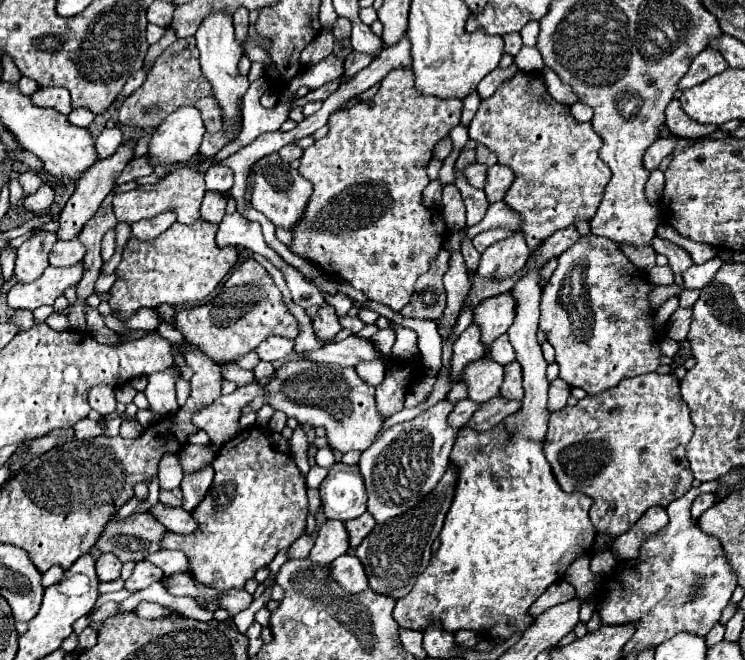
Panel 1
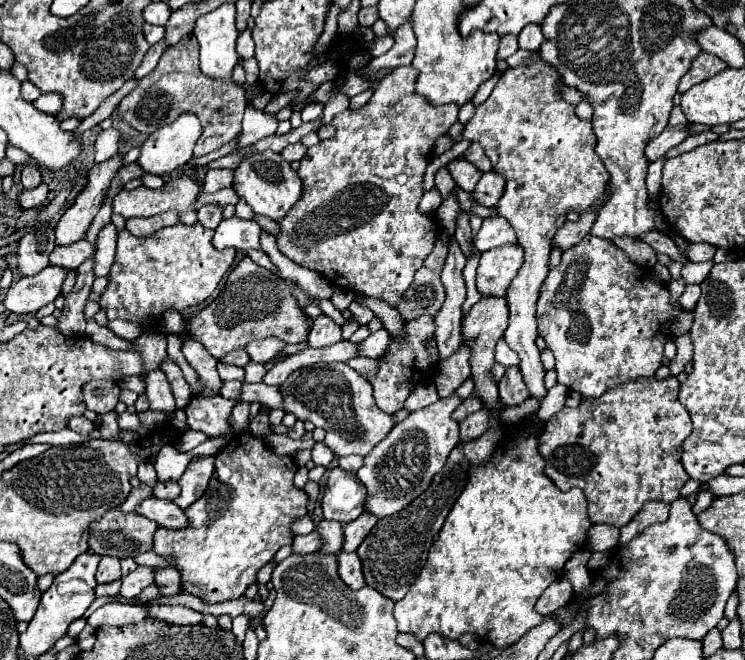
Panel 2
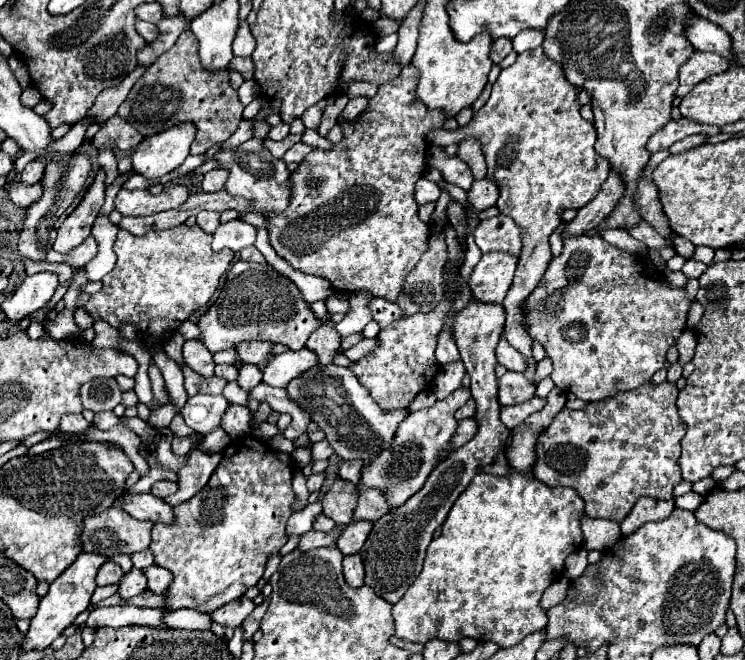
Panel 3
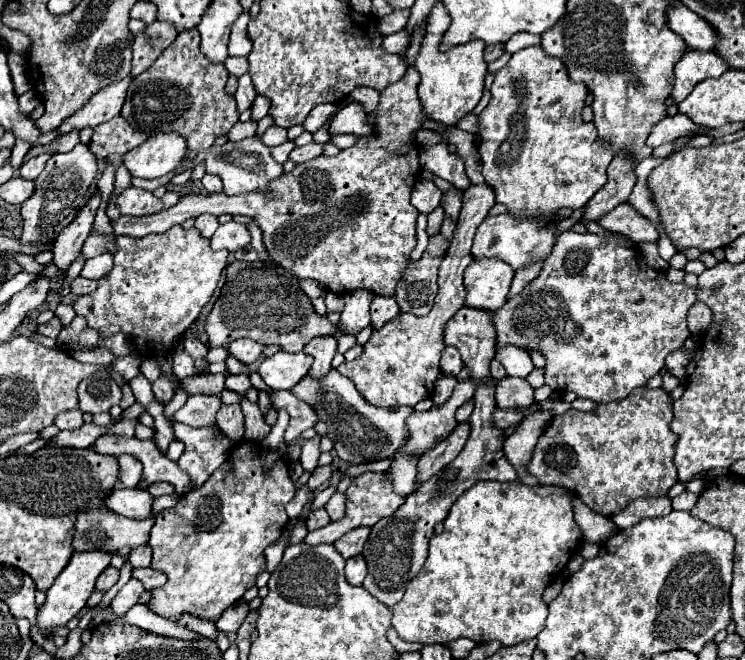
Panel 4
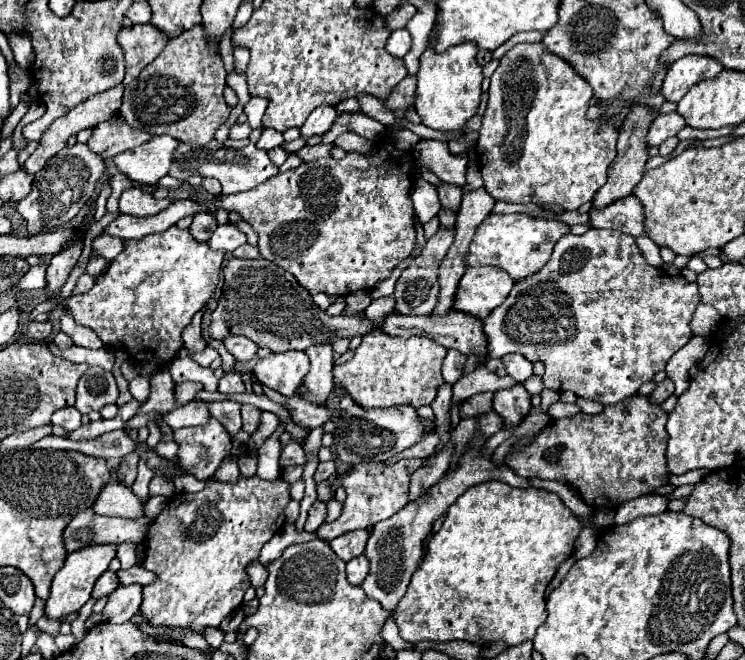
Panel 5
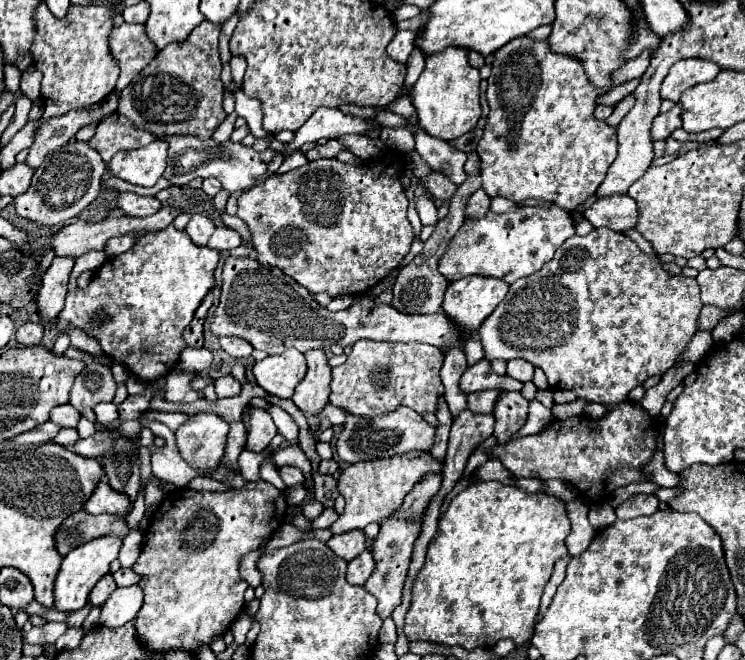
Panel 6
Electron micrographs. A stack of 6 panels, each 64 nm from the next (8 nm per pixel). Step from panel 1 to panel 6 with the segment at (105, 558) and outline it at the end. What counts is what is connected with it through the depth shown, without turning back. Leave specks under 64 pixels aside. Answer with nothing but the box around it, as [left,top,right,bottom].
[88,574,116,606]

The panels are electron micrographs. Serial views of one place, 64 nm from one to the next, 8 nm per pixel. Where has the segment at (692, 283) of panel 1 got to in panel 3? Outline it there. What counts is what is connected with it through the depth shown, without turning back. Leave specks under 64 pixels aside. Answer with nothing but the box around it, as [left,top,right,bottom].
[682,260,708,278]

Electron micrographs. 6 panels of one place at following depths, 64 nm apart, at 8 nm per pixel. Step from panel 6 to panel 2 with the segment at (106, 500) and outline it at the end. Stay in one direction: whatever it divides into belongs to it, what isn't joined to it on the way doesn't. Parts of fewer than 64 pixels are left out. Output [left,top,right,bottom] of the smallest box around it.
[136,496,188,528]

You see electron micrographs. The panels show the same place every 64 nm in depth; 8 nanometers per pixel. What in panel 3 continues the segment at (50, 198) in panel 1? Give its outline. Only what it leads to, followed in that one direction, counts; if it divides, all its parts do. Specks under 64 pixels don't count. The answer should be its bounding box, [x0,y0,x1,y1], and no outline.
[6,182,42,208]

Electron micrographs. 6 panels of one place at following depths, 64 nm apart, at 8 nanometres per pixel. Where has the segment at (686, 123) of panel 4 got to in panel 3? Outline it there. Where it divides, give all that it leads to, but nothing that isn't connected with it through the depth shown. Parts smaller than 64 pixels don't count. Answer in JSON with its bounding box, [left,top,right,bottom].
[648,116,720,152]

